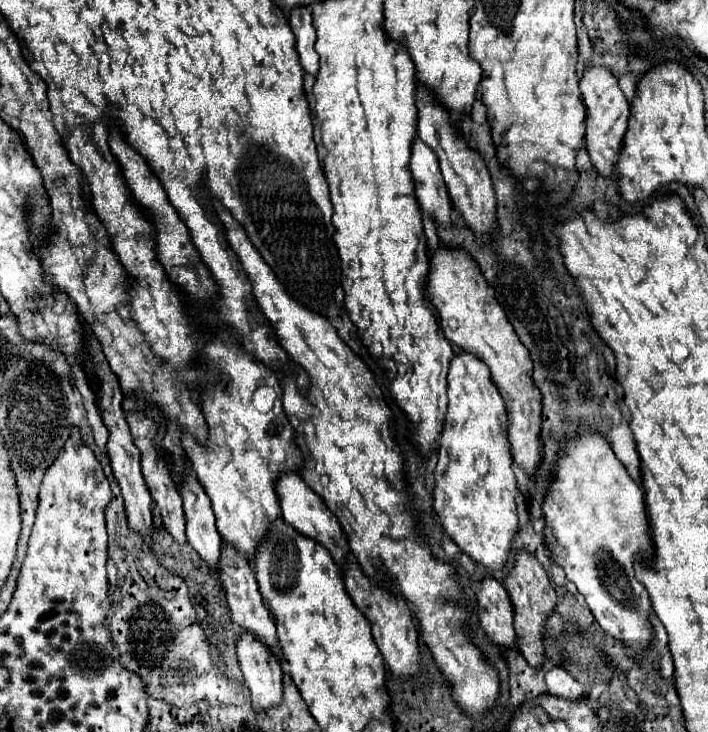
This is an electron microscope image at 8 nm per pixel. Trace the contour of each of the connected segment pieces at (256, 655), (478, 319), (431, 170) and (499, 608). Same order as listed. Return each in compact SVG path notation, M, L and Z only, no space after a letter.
M242 633L236 641L244 681L252 691L256 711L266 711L282 701L282 667L260 641Z
M438 247L430 255L430 269L426 279L426 297L436 307L440 317L440 327L448 341L456 343L460 349L482 359L492 373L492 381L498 387L506 413L508 413L508 441L514 461L526 471L526 475L534 475L536 465L542 459L540 449L540 391L532 383L532 359L528 357L528 349L520 345L516 331L512 329L504 309L498 305L494 289L484 281L480 267L474 259L468 257L462 249Z
M414 137L410 151L410 173L414 177L414 195L426 213L430 213L440 225L450 223L452 205L438 167L436 153L420 139Z
M484 577L480 581L480 591L476 593L478 617L486 635L502 647L516 647L514 631L514 609L510 597L500 581L494 577Z

